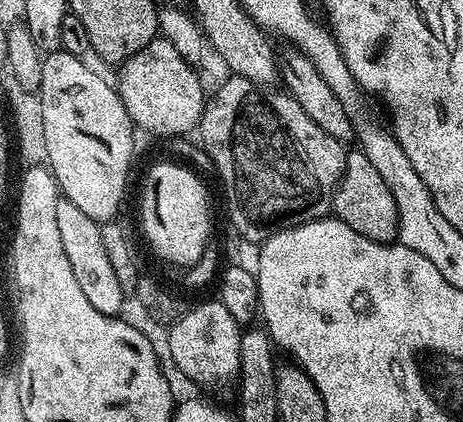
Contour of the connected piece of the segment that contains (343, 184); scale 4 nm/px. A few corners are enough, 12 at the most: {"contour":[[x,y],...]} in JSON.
{"contour":[[348,153],[332,213],[366,239],[399,238],[398,203],[374,163]]}

